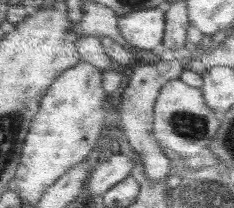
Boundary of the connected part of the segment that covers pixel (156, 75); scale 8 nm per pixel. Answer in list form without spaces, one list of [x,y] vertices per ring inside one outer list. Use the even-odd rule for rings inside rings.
[[[179,58],[174,60],[160,59],[158,62],[135,62],[125,79],[123,93],[121,94],[121,107],[115,109],[121,115],[117,122],[125,132],[133,151],[136,151],[137,155],[141,157],[149,181],[161,181],[170,172],[173,164],[173,161],[165,155],[163,147],[158,143],[152,132],[154,103],[162,87],[169,81],[179,78],[189,61],[191,60]]]

